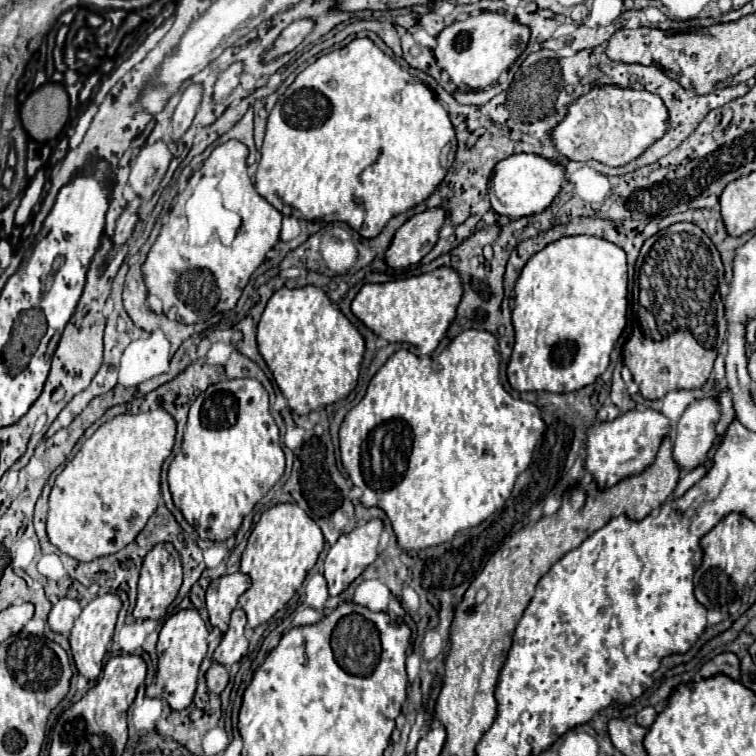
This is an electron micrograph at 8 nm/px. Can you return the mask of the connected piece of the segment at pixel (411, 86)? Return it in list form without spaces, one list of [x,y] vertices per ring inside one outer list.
[[[355,38],[347,46],[317,58],[311,66],[307,66],[301,74],[297,74],[297,78],[285,90],[281,100],[277,100],[277,104],[271,110],[269,120],[267,120],[267,132],[265,132],[265,140],[263,140],[263,148],[261,148],[261,162],[259,162],[259,168],[255,174],[255,188],[283,216],[295,216],[299,220],[327,222],[331,218],[323,218],[323,216],[343,214],[343,218],[335,218],[335,220],[347,222],[363,238],[373,238],[383,230],[383,226],[395,214],[411,210],[419,202],[425,202],[437,190],[439,182],[443,182],[447,170],[451,168],[451,164],[455,160],[456,150],[457,140],[453,124],[449,120],[447,110],[439,104],[439,100],[433,96],[433,92],[423,82],[419,82],[415,76],[411,76],[407,70],[403,70],[395,60],[391,60],[387,54],[383,54],[369,38]]]

